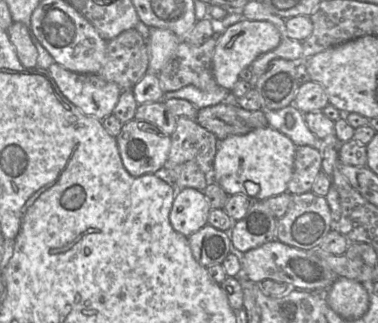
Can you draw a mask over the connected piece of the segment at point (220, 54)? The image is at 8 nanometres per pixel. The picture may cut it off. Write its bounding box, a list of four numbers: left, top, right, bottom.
[212,19,281,91]

